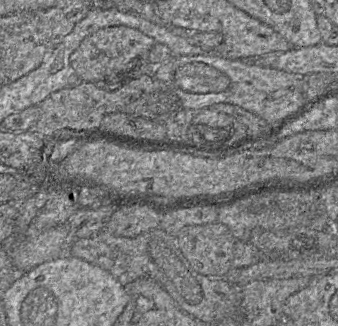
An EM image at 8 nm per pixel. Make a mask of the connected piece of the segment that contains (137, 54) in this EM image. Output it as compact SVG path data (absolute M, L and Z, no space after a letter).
M127 26L102 28L83 40L72 53L70 63L84 82L123 84L128 81L128 72L146 66L149 53L156 43L153 38Z

